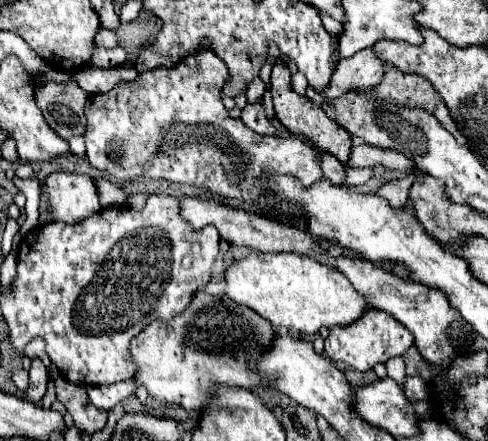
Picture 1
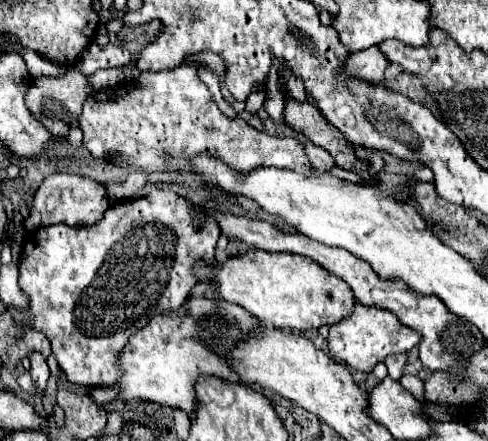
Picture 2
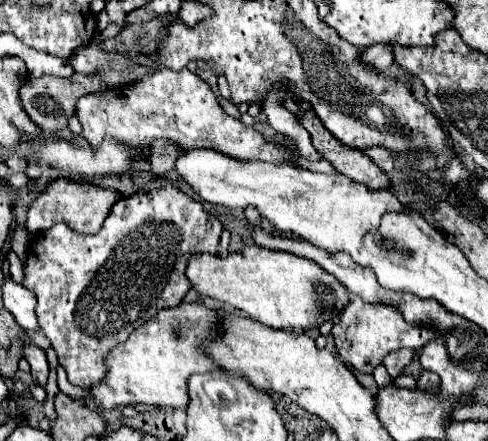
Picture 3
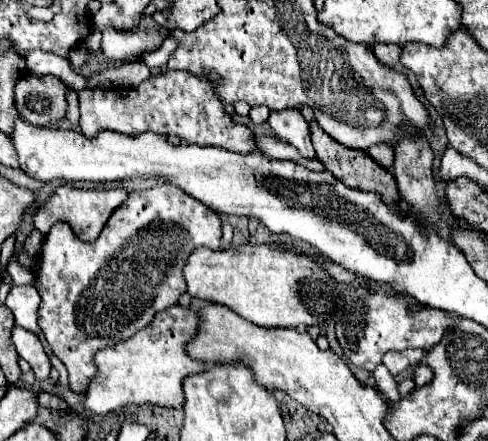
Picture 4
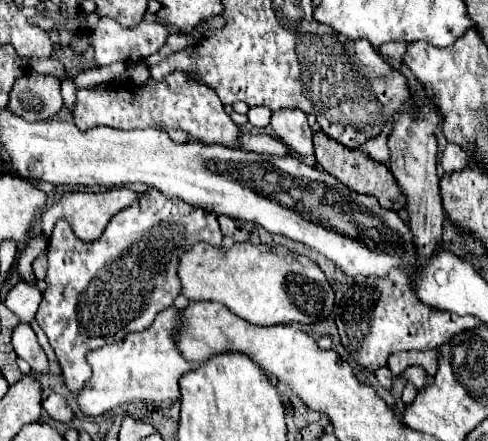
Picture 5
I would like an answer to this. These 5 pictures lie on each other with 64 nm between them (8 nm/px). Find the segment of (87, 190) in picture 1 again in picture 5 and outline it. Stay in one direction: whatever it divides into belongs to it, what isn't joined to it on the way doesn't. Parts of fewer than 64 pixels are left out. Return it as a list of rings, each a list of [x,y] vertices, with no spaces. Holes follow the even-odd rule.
[[[114,188],[114,190],[106,190],[106,192],[64,192],[60,196],[60,200],[42,214],[42,234],[48,238],[52,234],[52,228],[56,224],[56,220],[64,218],[66,222],[70,222],[72,230],[76,232],[76,236],[80,240],[92,242],[92,240],[100,238],[108,220],[120,208],[126,208],[128,204],[132,204],[132,200],[136,200],[136,196],[138,194],[134,194],[130,188]]]

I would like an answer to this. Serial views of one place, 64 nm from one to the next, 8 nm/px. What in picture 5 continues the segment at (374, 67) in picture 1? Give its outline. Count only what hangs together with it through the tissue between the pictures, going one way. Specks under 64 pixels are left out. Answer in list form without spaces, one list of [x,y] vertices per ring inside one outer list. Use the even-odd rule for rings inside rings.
[[[388,42],[384,46],[378,48],[378,52],[384,56],[384,58],[394,58],[394,60],[402,60],[404,52],[406,52],[406,44],[404,42]]]

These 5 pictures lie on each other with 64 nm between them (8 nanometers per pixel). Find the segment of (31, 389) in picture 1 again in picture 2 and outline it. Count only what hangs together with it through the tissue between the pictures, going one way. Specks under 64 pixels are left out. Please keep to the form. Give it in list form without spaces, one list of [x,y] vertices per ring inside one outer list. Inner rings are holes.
[[[38,352],[30,354],[28,358],[30,358],[30,362],[32,362],[30,374],[32,374],[32,380],[34,380],[34,386],[36,386],[36,390],[42,394],[44,388],[46,388],[46,380],[48,380],[48,364],[46,364],[46,360],[44,360]]]

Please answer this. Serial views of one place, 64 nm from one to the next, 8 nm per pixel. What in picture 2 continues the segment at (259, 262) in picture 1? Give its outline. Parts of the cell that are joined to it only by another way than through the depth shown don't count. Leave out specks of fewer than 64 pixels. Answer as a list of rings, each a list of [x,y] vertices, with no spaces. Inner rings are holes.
[[[248,250],[246,254],[232,256],[216,274],[212,266],[198,264],[194,274],[202,282],[218,284],[218,296],[246,308],[260,322],[274,328],[290,328],[298,332],[332,326],[348,318],[354,310],[356,298],[352,288],[332,272],[324,270],[314,260],[298,254],[272,254],[264,250]]]

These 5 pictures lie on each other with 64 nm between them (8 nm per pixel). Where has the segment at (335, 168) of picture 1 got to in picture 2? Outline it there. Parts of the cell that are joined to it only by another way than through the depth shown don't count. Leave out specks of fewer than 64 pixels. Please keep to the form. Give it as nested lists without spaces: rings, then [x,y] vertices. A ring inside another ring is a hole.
[[[306,142],[304,146],[306,146],[306,154],[308,154],[308,158],[310,158],[312,166],[314,166],[318,172],[330,172],[330,170],[336,166],[334,158],[332,158],[332,156],[328,156],[328,152],[326,152],[326,150],[322,150],[322,148],[314,146],[312,142]]]

